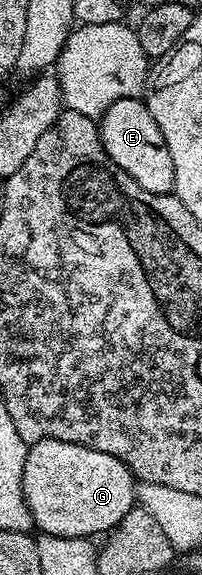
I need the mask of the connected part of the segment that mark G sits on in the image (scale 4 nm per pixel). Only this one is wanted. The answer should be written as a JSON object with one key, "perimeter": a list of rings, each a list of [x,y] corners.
{"perimeter":[[[43,437],[38,443],[28,446],[28,454],[26,455],[26,463],[24,470],[20,476],[22,479],[22,491],[24,492],[24,501],[28,505],[28,510],[32,516],[32,524],[38,530],[41,529],[44,533],[49,533],[49,538],[52,539],[92,539],[95,538],[95,533],[101,535],[107,534],[109,531],[116,528],[124,516],[134,508],[138,501],[138,482],[133,477],[131,471],[126,467],[126,463],[122,463],[114,455],[106,455],[97,449],[91,449],[79,443],[66,443],[62,439],[54,439],[53,437]]]}

